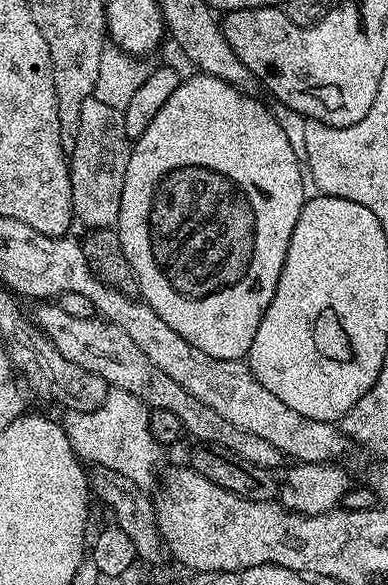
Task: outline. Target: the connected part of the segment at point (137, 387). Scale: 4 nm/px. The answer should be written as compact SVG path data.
M46 300L32 310L32 321L42 333L56 344L56 352L64 356L64 360L72 360L80 368L100 376L109 386L115 390L132 392L146 406L155 410L165 408L172 412L182 421L182 429L187 435L190 434L199 443L208 446L217 446L220 450L227 450L229 454L235 454L243 458L248 464L259 466L271 472L277 471L277 466L284 462L284 455L268 444L268 440L260 436L252 436L252 432L244 432L244 428L236 428L229 420L224 420L208 404L200 404L192 392L184 392L168 372L160 372L144 352L140 352L140 347L136 345L136 340L124 332L124 328L116 328L116 324L107 322L101 317L81 318L72 316L64 312L53 301Z

